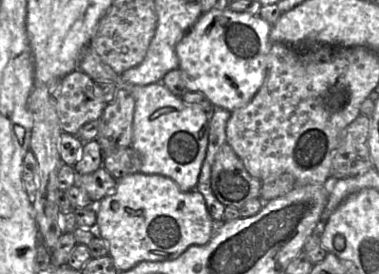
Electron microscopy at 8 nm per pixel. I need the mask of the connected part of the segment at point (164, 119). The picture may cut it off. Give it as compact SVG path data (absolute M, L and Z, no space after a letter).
M89 45L85 48L78 67L94 81L105 80L113 82L118 89L128 91L135 100L133 119L132 148L140 155L142 165L140 172L145 174L160 174L172 179L183 192L196 188L203 161L206 157L209 141L209 113L206 109L187 104L183 99L164 86L162 82L149 85L134 85L125 82L122 76L104 63L100 56Z

